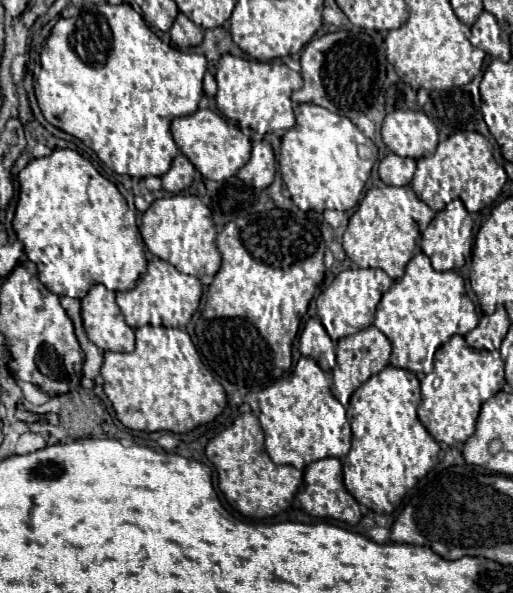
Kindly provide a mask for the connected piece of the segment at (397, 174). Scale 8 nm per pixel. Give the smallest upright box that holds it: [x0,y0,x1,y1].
[380,154,416,186]

